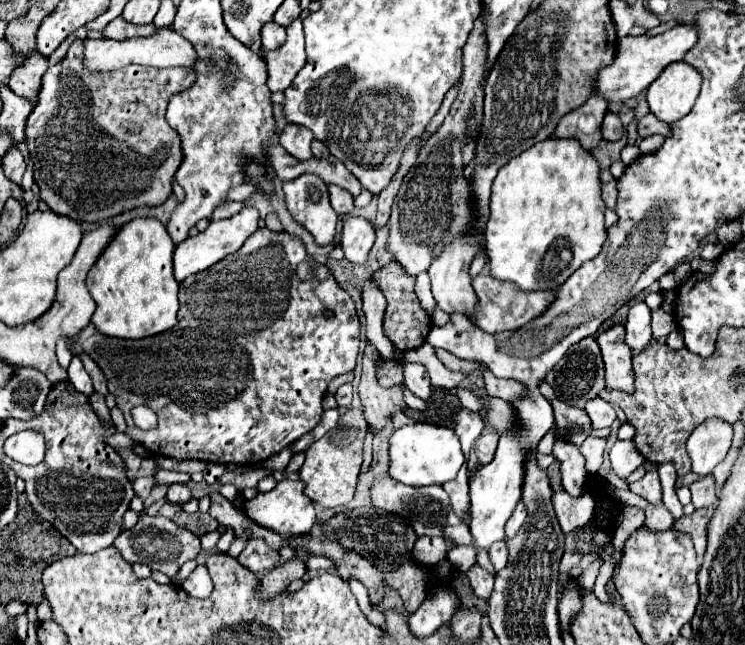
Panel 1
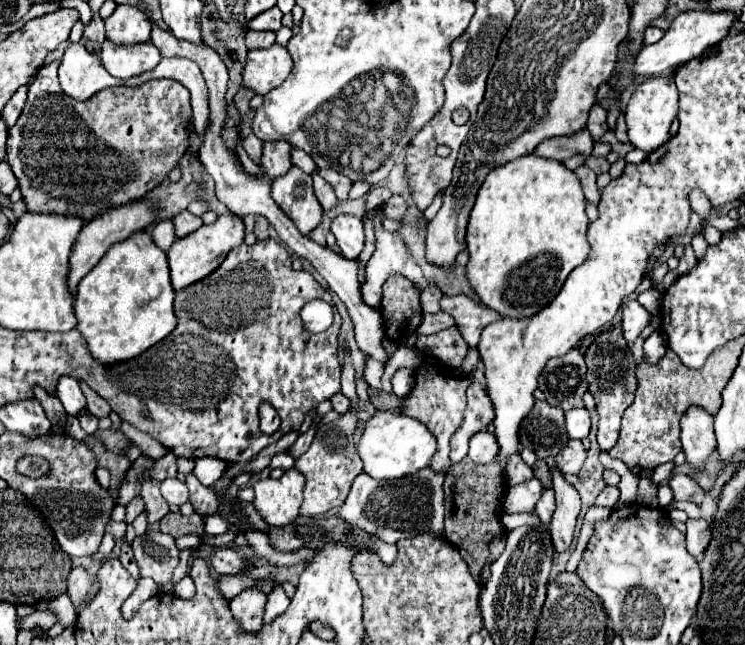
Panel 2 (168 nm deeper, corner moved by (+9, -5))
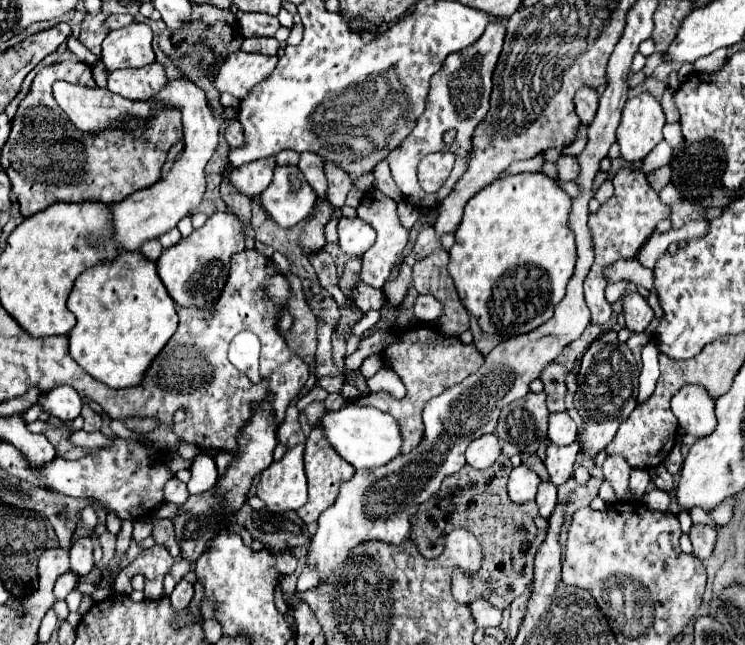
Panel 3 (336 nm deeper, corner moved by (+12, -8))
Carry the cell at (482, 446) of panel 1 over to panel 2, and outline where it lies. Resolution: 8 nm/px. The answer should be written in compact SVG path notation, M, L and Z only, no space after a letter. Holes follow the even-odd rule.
M481 430L477 432L471 440L469 440L469 458L475 462L475 464L489 464L495 460L499 452L499 444L495 440L495 436L487 430Z

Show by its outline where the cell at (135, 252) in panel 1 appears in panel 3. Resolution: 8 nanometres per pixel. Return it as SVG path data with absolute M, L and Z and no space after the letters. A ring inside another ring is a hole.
M124 251L120 253L114 263L96 265L88 271L84 271L68 297L68 309L76 315L78 323L70 331L70 355L76 359L76 363L96 381L112 387L132 387L140 383L140 377L148 371L148 365L156 359L156 355L164 349L168 339L174 335L178 327L178 315L176 315L176 303L172 297L168 297L168 291L164 289L156 263L146 261L138 251Z

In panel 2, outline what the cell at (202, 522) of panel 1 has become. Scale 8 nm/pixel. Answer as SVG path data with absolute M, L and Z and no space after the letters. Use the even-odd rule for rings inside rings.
M169 512L167 516L161 518L161 532L171 534L175 538L185 536L185 534L197 534L197 536L205 536L205 520L199 514L193 516L183 516L179 512Z

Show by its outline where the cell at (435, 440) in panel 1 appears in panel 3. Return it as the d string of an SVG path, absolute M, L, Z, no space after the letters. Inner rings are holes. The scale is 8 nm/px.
M350 403L338 411L326 411L318 427L324 431L326 441L336 449L336 453L356 469L380 467L394 459L396 455L400 455L402 447L400 427L390 413L384 413L376 407L356 407Z

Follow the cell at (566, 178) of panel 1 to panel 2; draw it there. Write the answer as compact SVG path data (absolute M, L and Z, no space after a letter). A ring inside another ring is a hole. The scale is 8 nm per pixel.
M527 154L523 158L515 158L515 162L507 162L495 170L491 170L491 174L487 174L479 194L477 194L477 202L471 210L471 218L469 218L469 226L467 226L467 250L469 250L469 264L467 264L467 278L475 290L475 294L479 296L479 300L483 304L487 304L489 308L497 310L499 314L507 316L507 318L529 318L533 314L537 314L541 308L545 308L561 290L563 282L567 280L569 272L573 268L577 268L579 264L583 264L591 252L591 244L587 242L587 226L589 226L589 220L587 220L587 214L585 214L585 206L587 206L587 200L583 196L583 190L581 190L581 182L579 178L561 162L555 162L555 160L547 160L547 158L539 158L537 154Z

